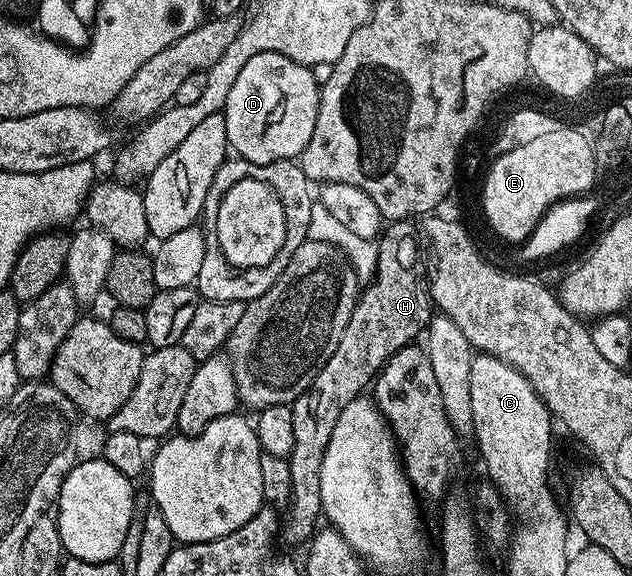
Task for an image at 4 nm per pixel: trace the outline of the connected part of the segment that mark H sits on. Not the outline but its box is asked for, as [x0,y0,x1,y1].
[280,219,432,546]

